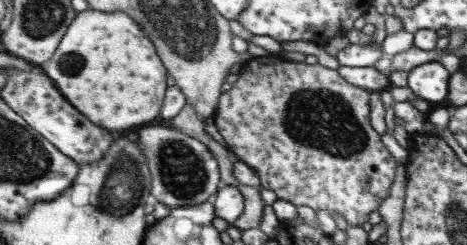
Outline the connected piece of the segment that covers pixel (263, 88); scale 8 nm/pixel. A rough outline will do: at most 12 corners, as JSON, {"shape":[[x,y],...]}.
{"shape":[[276,54],[214,124],[277,199],[369,222],[400,166],[371,91]]}

